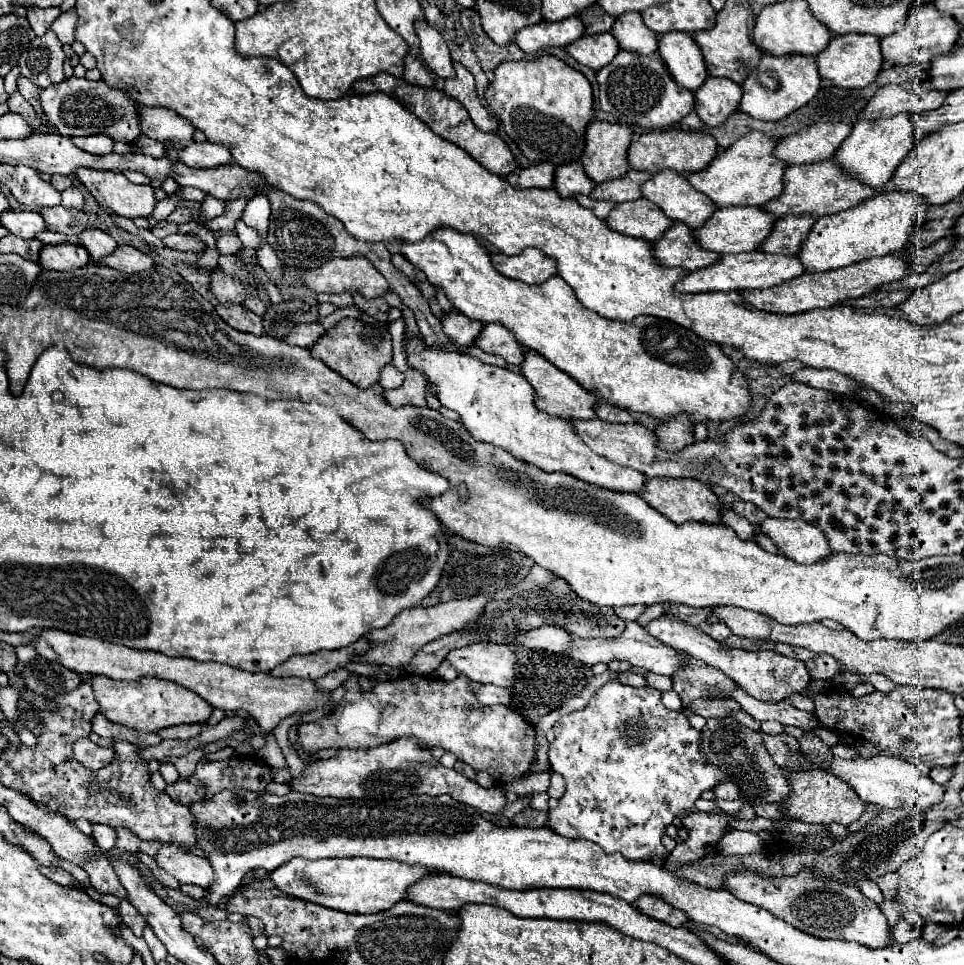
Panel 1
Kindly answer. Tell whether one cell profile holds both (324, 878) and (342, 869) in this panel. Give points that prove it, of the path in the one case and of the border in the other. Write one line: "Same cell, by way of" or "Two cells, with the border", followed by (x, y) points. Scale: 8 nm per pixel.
Same cell, by way of (332, 882)

